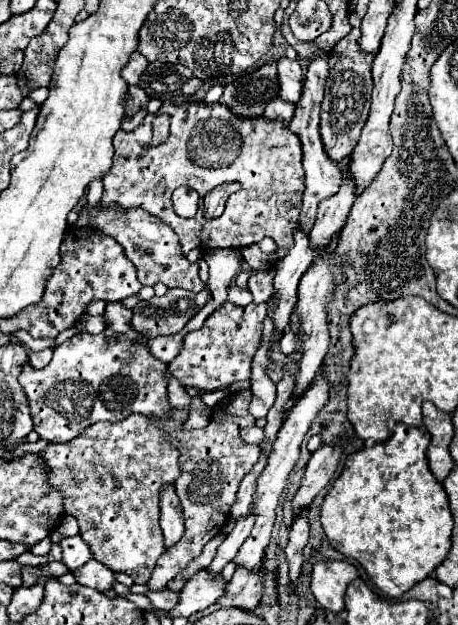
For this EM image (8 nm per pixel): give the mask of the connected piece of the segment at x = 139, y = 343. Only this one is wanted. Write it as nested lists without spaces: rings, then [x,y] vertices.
[[[107,302],[105,306],[105,330],[101,334],[81,334],[73,336],[71,340],[63,342],[55,348],[53,360],[43,370],[33,370],[31,366],[25,366],[19,382],[23,386],[23,392],[31,406],[31,418],[35,424],[35,430],[39,438],[49,442],[69,442],[83,434],[91,424],[107,420],[107,422],[121,422],[133,412],[151,416],[151,418],[165,418],[163,414],[171,414],[173,406],[167,400],[167,364],[159,362],[147,346],[149,338],[139,334],[131,326],[131,310],[125,308],[121,302]]]

